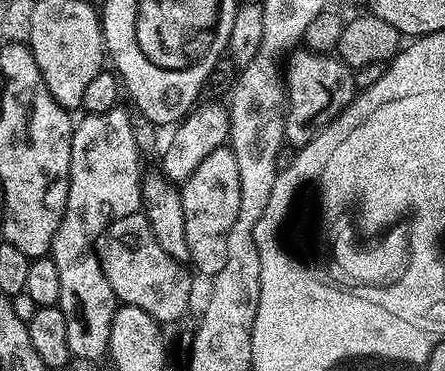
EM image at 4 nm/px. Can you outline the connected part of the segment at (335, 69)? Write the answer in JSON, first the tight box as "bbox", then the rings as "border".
{"bbox":[282,48,358,148],"border":[[[300,48],[287,55],[286,66],[287,62],[288,71],[286,68],[282,74],[283,85],[286,87],[285,139],[287,145],[299,148],[310,141],[323,126],[333,122],[347,106],[351,106],[353,98],[358,93],[356,75],[353,67],[341,62],[339,57],[333,56],[331,53],[317,54]]]}

